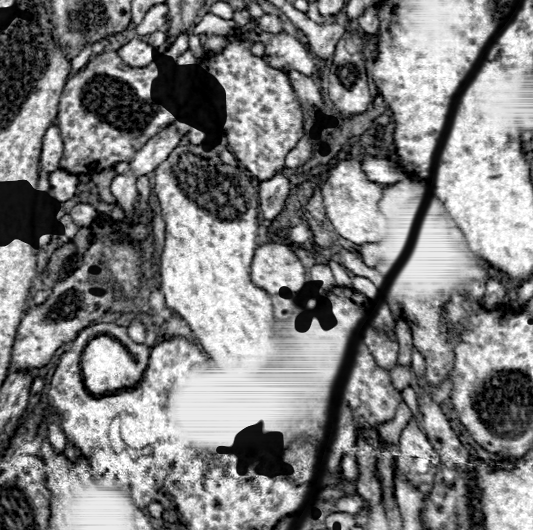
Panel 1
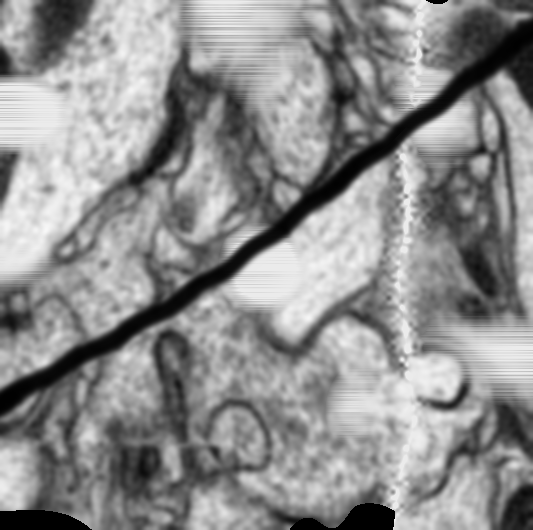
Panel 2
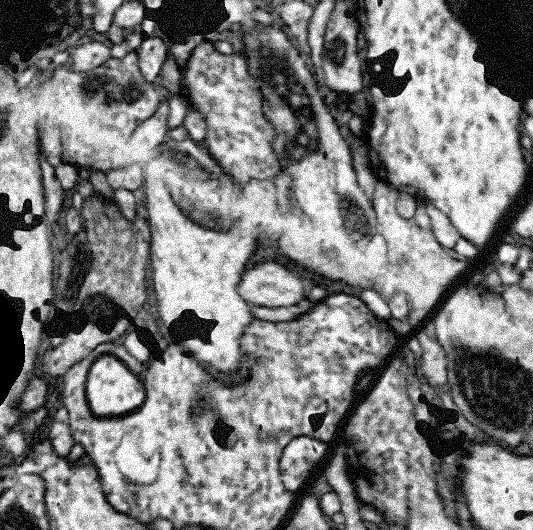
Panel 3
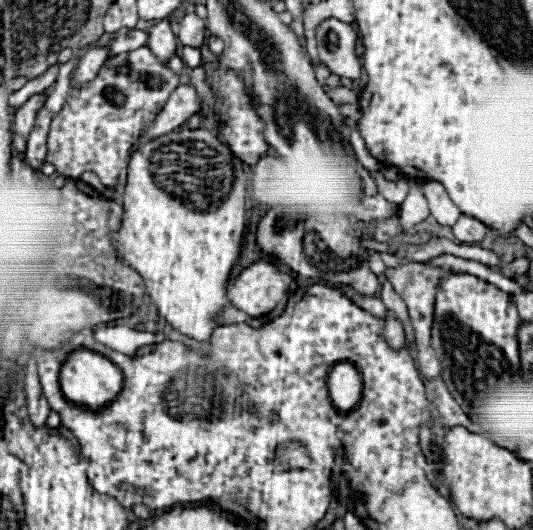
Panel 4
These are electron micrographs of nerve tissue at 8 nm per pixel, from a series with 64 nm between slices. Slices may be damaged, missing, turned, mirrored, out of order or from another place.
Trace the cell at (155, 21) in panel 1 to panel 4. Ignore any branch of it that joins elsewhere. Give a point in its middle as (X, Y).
(155, 7)

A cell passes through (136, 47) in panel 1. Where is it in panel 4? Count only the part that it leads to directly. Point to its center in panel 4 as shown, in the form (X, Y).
(89, 66)

